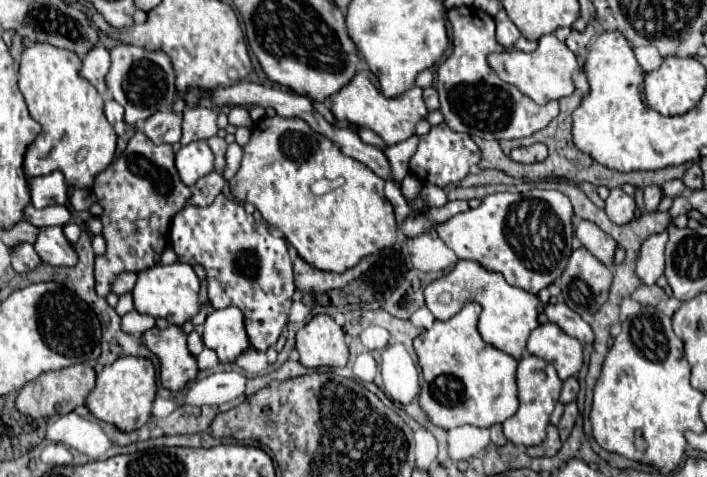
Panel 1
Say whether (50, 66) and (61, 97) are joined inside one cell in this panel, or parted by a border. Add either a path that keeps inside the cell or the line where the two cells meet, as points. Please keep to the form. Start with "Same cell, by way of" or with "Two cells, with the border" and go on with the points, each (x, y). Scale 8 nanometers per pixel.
Same cell, by way of (66, 83)

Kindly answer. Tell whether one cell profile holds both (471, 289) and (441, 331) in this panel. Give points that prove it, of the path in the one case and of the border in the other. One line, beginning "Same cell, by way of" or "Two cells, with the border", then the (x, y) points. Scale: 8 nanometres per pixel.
Two cells, with the border (437, 319), (441, 321), (450, 320), (452, 316), (455, 316), (462, 309), (464, 304), (474, 301), (483, 308), (481, 317), (479, 317), (479, 327)

